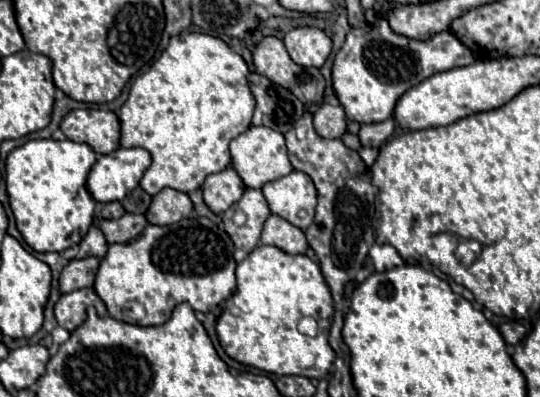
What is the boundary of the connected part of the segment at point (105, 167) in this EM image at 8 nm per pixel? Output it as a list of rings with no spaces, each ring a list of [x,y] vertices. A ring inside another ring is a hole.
[[[117,148],[95,160],[87,178],[87,190],[97,202],[123,200],[137,188],[149,164],[149,152],[143,148]]]

